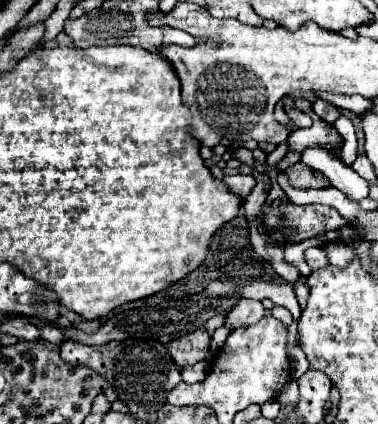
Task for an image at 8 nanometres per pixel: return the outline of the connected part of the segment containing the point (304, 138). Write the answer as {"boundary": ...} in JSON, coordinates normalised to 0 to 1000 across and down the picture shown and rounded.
{"boundary":[[[839,271],[823,276],[828,295],[817,304],[775,309],[765,318],[765,351],[802,361],[807,342],[849,342],[854,351],[902,351],[907,347],[907,323],[892,314],[886,300],[865,295],[854,281]]]}

